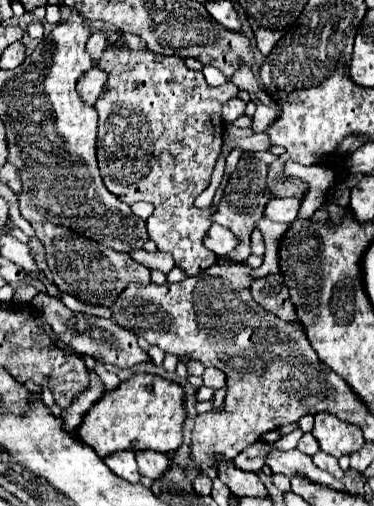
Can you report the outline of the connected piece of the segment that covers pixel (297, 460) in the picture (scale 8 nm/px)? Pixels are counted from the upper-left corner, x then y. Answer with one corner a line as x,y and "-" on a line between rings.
274,450
266,458
266,466
270,466
270,470
274,474
284,474
286,478
306,476
306,480
314,480
316,484
322,484
326,488
344,490
344,486
342,486
340,480
336,480
330,472
320,470
318,466
314,466
312,458
306,456
306,454
302,454
300,450
288,450
288,452

